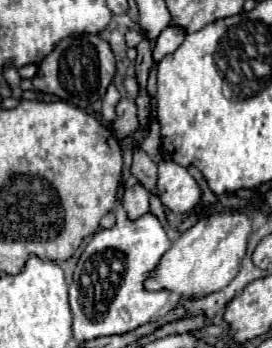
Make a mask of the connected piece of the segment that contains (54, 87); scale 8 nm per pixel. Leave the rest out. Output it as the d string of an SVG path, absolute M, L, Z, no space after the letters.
M75 34L59 42L55 50L39 64L39 70L33 78L33 86L41 92L55 94L65 102L71 102L79 108L89 108L99 100L115 76L115 58L105 40L95 34Z

